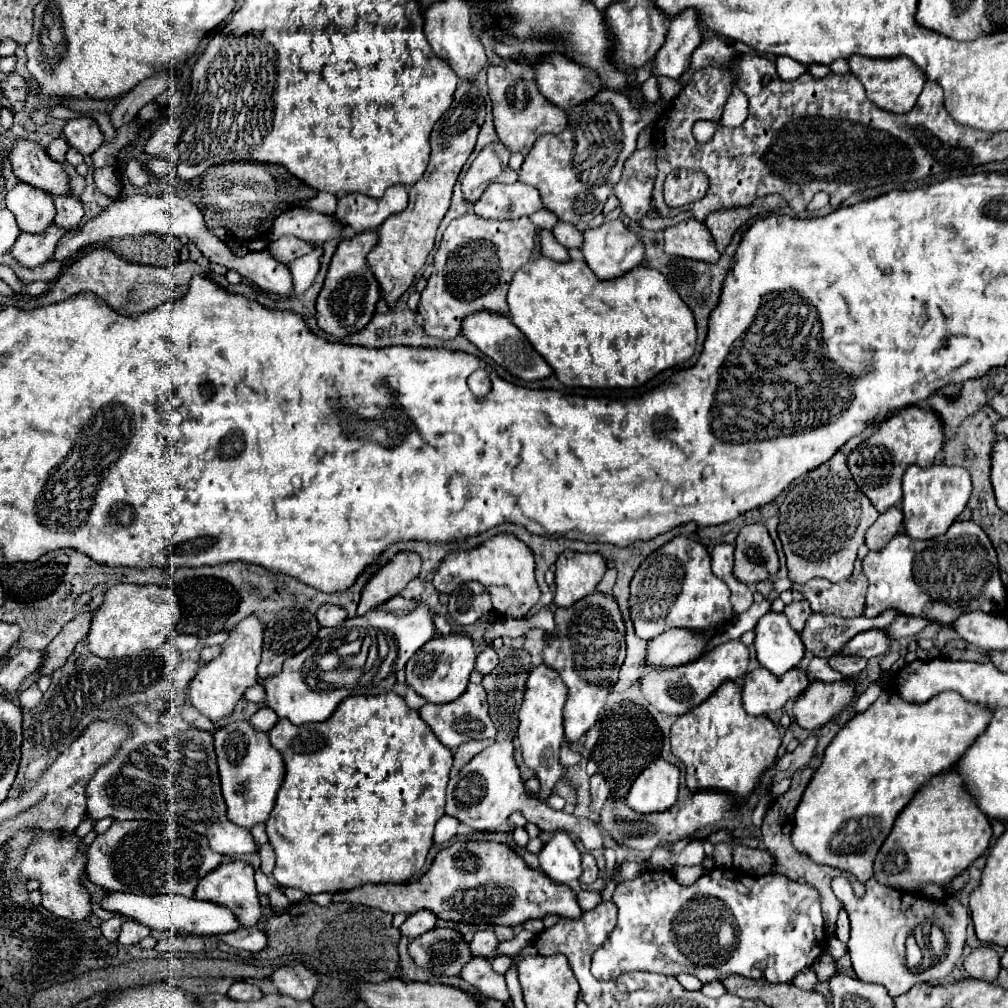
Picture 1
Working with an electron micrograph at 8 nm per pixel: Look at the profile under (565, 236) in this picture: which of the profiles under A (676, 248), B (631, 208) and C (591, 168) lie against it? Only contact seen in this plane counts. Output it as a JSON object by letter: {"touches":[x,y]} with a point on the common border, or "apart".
{"A":"apart","B":"apart","C":{"touches":[567,222]}}

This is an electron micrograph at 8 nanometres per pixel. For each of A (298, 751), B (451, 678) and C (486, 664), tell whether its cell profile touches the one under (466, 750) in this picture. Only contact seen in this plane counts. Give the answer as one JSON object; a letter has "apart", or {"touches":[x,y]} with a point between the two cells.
{"A":{"touches":[451,764]},"B":"apart","C":"apart"}

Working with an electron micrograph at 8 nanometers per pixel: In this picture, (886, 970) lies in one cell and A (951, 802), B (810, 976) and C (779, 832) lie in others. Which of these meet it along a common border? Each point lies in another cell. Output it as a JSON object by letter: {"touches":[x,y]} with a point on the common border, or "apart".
{"A":{"touches":[906,890]},"B":"apart","C":{"touches":[835,893]}}

